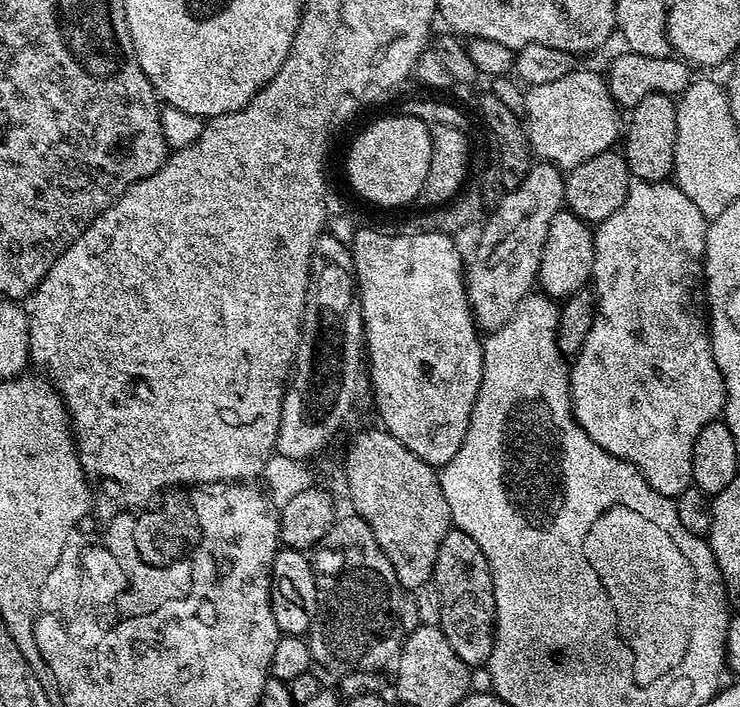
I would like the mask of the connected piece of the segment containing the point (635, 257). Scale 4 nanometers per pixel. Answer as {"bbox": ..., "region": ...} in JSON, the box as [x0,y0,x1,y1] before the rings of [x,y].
{"bbox":[570,180,724,498],"region":[[[636,180],[628,187],[626,202],[610,218],[606,218],[595,229],[596,261],[594,262],[594,295],[596,297],[596,317],[594,326],[590,326],[590,334],[586,334],[586,342],[580,347],[570,364],[572,377],[572,412],[576,421],[610,454],[630,462],[646,480],[663,496],[677,498],[687,488],[693,487],[692,455],[694,454],[694,438],[702,434],[702,426],[712,420],[721,419],[724,411],[724,379],[718,370],[718,362],[714,362],[712,338],[710,335],[710,317],[706,311],[706,281],[704,278],[704,251],[706,250],[706,234],[709,221],[682,194],[682,190],[672,182],[651,184],[645,180]]]}

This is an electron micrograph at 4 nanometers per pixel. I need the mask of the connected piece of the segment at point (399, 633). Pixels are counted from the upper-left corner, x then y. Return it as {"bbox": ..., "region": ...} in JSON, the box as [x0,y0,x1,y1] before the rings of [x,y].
{"bbox":[306,515,406,674],"region":[[[341,515],[320,543],[311,549],[310,559],[320,591],[320,611],[306,636],[313,661],[335,674],[380,670],[383,664],[391,665],[400,655],[400,645],[406,635],[399,622],[402,589],[390,558],[386,558],[382,546],[378,546],[378,538],[374,538],[374,530],[370,530],[361,516]]]}

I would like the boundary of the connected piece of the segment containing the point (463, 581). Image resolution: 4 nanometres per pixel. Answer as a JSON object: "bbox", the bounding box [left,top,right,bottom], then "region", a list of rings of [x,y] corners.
{"bbox":[432,526,496,666],"region":[[[454,526],[449,528],[438,546],[438,558],[432,571],[432,580],[442,594],[442,618],[440,628],[446,634],[446,642],[454,646],[454,654],[470,666],[487,665],[496,645],[496,603],[490,562],[482,554],[478,542]]]}

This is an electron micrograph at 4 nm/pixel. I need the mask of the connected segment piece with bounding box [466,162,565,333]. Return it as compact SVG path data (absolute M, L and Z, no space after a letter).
M533 163L526 178L516 188L507 189L503 193L504 197L501 198L500 205L493 212L491 209L490 215L483 221L479 229L481 230L480 245L477 246L472 260L470 256L470 263L466 268L468 304L472 308L472 317L476 319L477 329L490 333L506 326L506 322L514 318L518 306L537 287L546 230L550 230L550 221L554 219L554 214L558 214L565 207L564 177L565 173L555 164Z

